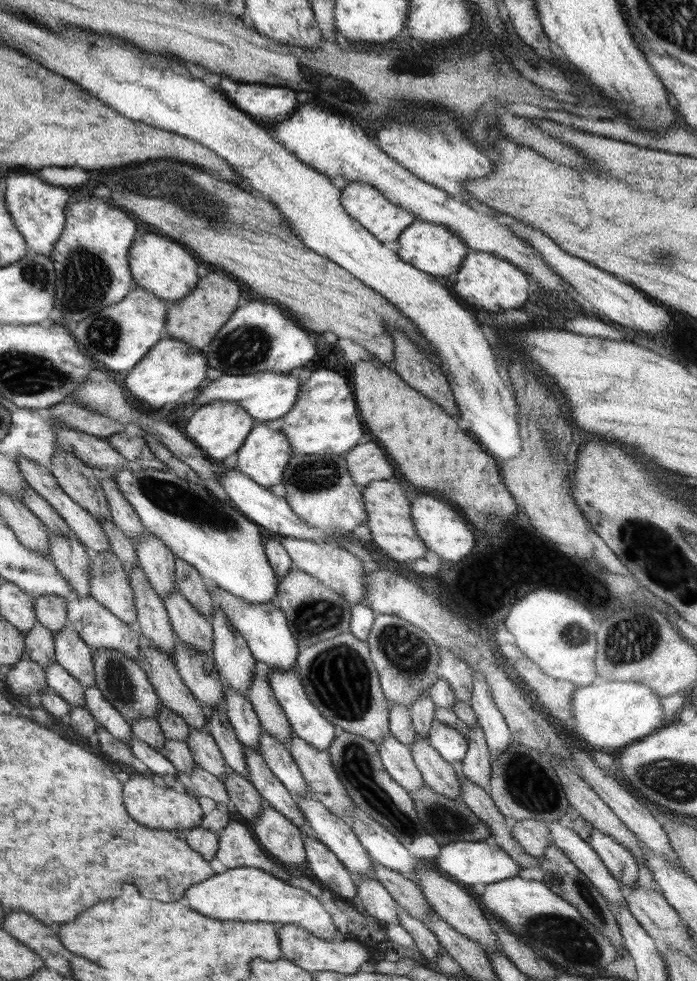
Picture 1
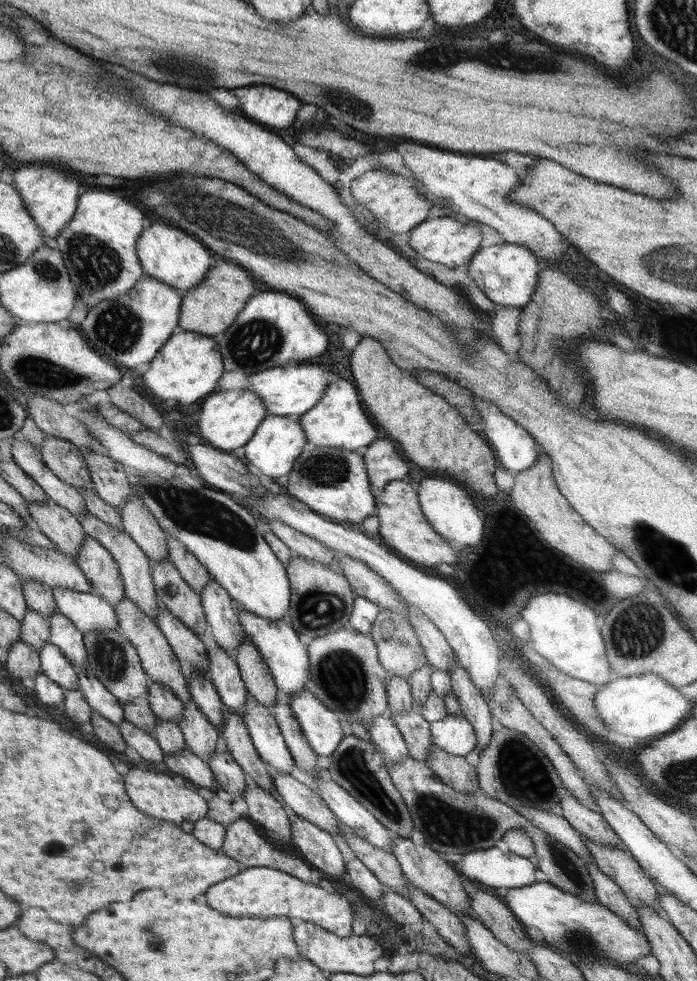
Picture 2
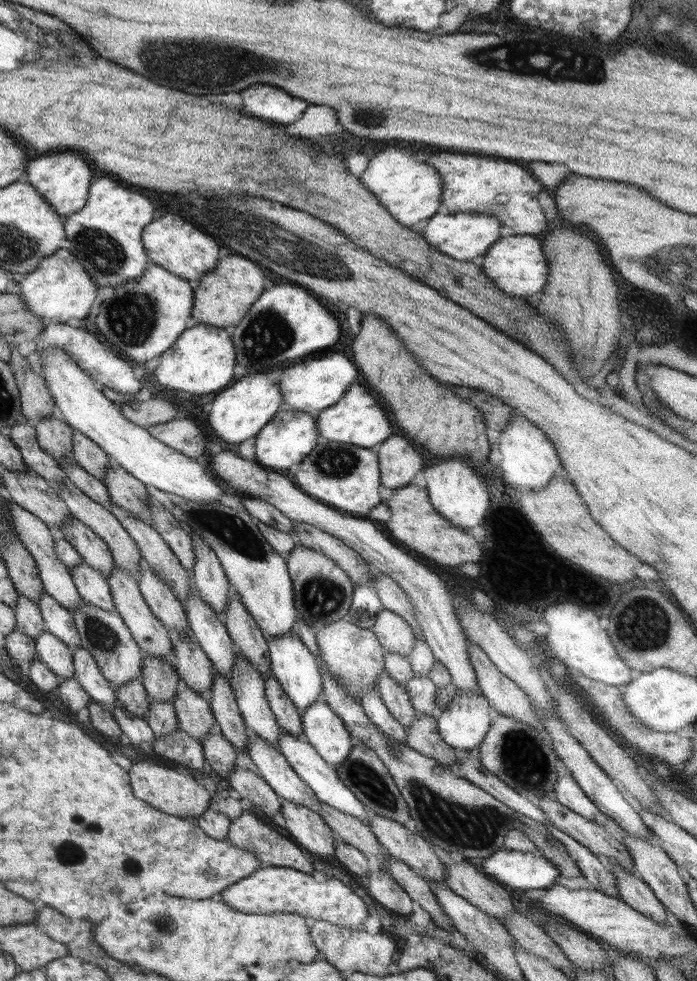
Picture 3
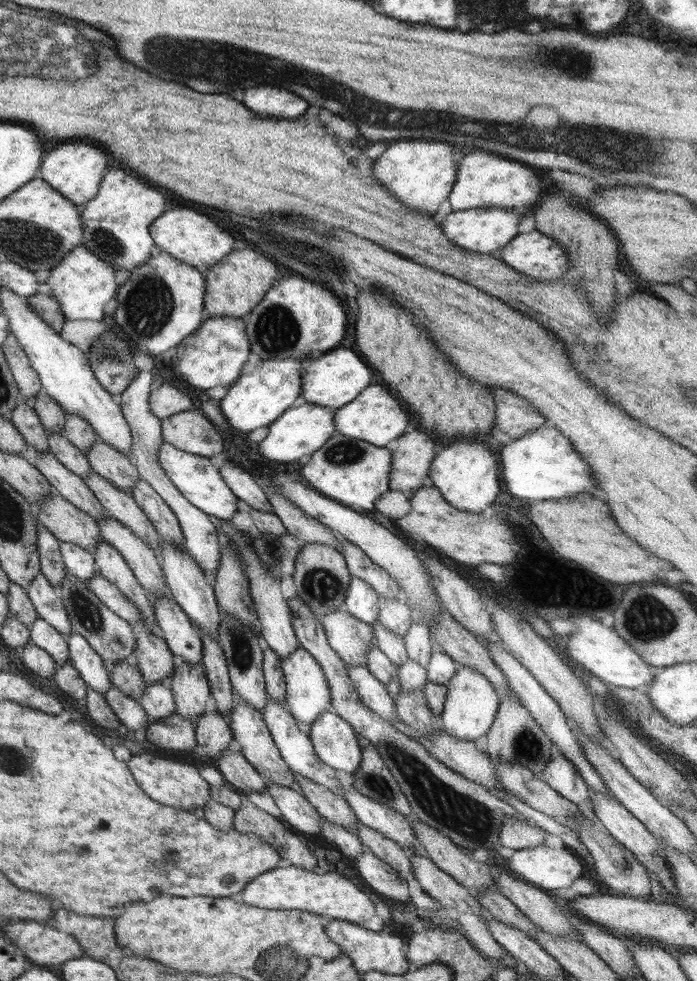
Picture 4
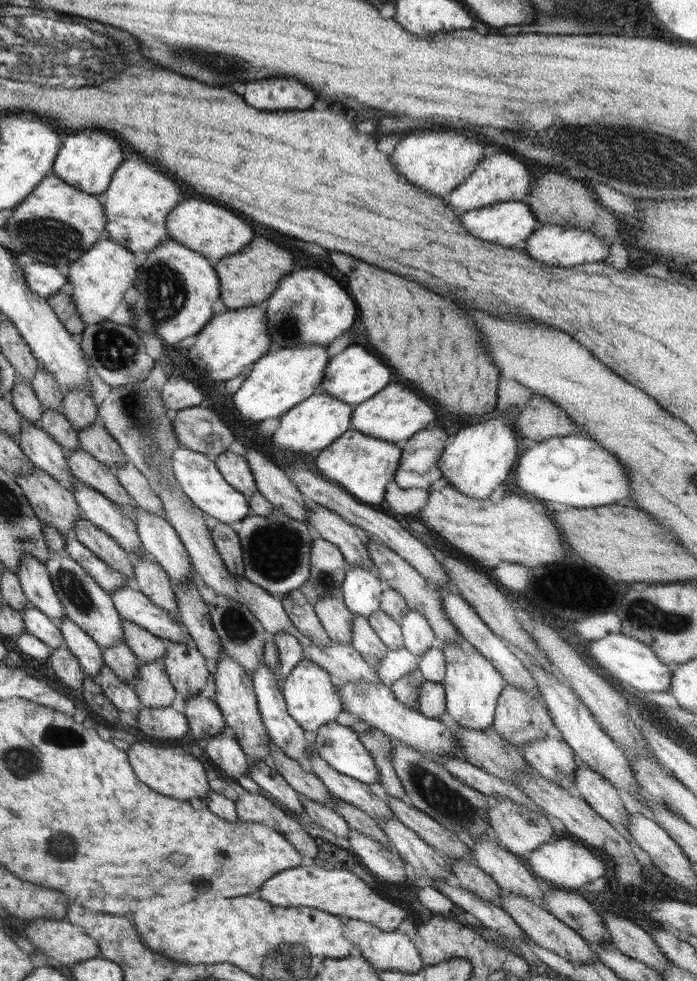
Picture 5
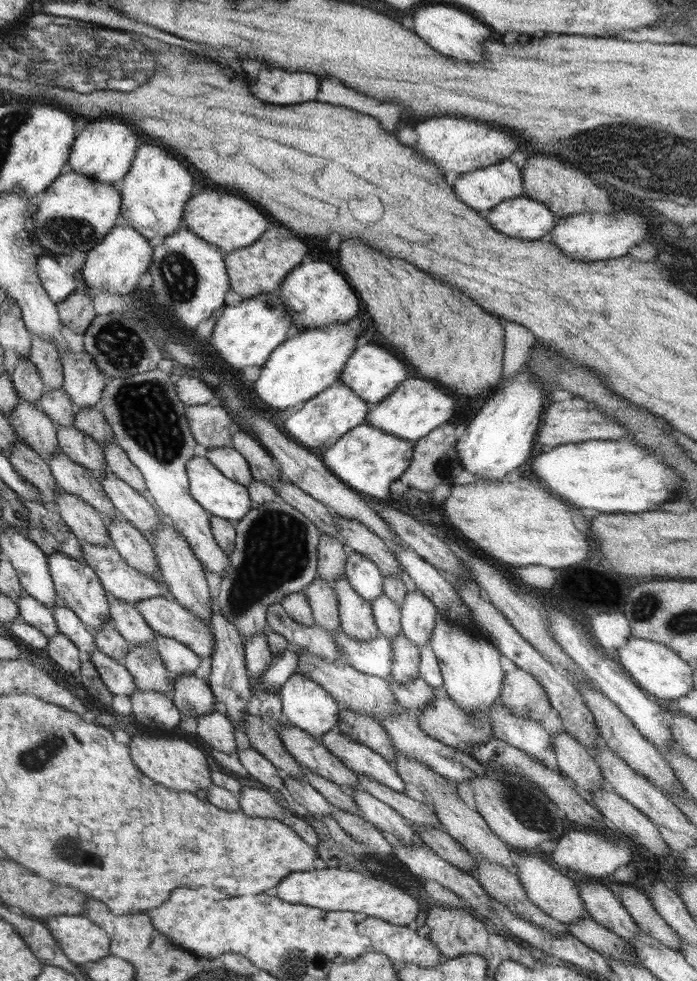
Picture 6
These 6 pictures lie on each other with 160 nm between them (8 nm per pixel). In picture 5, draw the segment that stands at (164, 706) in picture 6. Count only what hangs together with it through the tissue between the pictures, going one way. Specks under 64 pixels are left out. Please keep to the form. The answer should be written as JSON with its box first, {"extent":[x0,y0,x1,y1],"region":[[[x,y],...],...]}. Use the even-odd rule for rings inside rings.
{"extent":[137,707,190,740],"region":[[[173,707],[140,709],[137,716],[138,728],[160,740],[178,740],[188,734],[190,727],[186,715],[176,711]]]}

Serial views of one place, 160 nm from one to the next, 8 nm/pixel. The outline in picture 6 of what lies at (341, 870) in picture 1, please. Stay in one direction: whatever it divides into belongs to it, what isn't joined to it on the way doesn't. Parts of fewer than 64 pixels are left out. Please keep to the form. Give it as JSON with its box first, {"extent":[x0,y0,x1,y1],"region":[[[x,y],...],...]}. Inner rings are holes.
{"extent":[237,746,285,791],"region":[[[252,746],[250,749],[237,749],[237,753],[240,762],[254,779],[259,780],[266,786],[272,786],[272,788],[285,791],[283,773],[263,754],[260,754]]]}

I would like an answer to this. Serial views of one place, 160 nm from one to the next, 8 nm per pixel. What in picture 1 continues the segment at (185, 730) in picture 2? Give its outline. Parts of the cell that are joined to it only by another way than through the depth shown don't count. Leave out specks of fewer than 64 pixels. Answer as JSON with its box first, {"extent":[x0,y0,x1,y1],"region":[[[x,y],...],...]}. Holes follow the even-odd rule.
{"extent":[187,727,227,783],"region":[[[207,727],[191,730],[187,745],[197,766],[207,770],[224,783],[227,777],[227,764]]]}

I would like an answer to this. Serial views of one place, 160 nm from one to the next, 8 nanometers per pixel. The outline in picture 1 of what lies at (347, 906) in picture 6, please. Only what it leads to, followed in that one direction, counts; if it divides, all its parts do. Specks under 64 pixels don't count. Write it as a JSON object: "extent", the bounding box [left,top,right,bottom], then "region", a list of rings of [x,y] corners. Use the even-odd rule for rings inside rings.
{"extent":[185,868,338,941],"region":[[[231,868],[185,890],[187,905],[198,914],[218,921],[295,925],[320,939],[331,941],[338,931],[332,915],[316,896],[296,888],[259,868]]]}

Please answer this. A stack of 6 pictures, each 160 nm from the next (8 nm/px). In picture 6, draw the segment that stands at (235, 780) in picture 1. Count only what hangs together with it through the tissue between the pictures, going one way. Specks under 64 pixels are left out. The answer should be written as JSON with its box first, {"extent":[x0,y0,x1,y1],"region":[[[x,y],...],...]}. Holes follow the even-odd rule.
{"extent":[167,674,215,718],"region":[[[179,674],[176,676],[173,689],[167,697],[177,706],[182,715],[197,718],[215,710],[215,696],[209,684],[194,675]]]}

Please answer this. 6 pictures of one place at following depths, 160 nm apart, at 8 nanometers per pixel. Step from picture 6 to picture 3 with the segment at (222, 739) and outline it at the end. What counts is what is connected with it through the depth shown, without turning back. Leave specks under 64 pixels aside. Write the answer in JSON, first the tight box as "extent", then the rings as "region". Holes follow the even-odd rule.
{"extent":[228,768,281,825],"region":[[[234,768],[228,778],[230,784],[240,798],[252,802],[252,812],[260,820],[274,825],[272,819],[278,812],[281,812],[281,797],[272,790],[272,787],[252,771]]]}

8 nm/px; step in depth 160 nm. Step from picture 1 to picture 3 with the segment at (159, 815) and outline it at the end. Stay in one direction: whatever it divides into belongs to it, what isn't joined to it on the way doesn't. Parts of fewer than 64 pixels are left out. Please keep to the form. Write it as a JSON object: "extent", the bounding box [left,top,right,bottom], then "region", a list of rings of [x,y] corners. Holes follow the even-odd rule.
{"extent":[129,762,210,819],"region":[[[150,762],[134,763],[129,772],[134,795],[140,796],[140,800],[152,804],[160,812],[184,819],[195,819],[209,809],[210,792],[199,784],[192,774],[180,774],[178,768],[159,766]]]}

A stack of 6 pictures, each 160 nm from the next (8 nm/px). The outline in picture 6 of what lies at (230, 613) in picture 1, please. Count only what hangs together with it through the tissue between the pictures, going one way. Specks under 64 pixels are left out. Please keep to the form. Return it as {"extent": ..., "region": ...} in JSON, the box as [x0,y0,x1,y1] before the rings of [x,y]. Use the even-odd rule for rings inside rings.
{"extent":[278,673,341,737],"region":[[[294,673],[278,691],[284,716],[294,726],[308,733],[312,737],[322,736],[336,729],[339,722],[341,708],[338,702],[330,696],[330,693],[318,682],[312,680],[304,673]]]}

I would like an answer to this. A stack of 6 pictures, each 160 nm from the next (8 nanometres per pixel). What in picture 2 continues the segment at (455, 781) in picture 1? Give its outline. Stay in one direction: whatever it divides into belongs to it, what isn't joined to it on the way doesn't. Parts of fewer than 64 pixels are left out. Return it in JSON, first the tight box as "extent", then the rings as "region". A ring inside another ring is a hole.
{"extent":[387,709,433,763],"region":[[[414,709],[407,712],[388,712],[387,715],[395,722],[407,742],[409,757],[426,763],[433,745],[429,722]]]}

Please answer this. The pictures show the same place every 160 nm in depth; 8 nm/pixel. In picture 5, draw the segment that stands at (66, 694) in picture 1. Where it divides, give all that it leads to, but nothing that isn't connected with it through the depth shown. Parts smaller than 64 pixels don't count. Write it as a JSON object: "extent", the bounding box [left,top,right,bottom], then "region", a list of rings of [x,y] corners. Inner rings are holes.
{"extent":[21,607,65,650],"region":[[[36,607],[27,608],[21,615],[25,624],[25,631],[39,638],[51,650],[65,646],[65,640],[59,627]]]}

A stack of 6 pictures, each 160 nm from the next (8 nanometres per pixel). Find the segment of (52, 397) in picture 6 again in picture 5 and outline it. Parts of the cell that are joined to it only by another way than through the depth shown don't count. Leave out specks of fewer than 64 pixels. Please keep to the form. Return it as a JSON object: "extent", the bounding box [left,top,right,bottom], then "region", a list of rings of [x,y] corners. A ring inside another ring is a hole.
{"extent":[37,408,81,452],"region":[[[44,408],[42,419],[39,420],[37,426],[43,428],[65,452],[81,448],[77,430],[59,410]]]}

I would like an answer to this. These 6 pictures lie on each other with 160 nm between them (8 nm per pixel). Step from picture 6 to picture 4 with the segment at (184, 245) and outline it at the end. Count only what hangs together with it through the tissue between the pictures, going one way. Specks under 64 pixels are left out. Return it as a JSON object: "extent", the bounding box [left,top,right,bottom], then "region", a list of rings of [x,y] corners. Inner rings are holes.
{"extent":[112,251,206,358],"region":[[[161,251],[155,252],[148,261],[131,270],[131,277],[128,277],[127,281],[116,291],[118,307],[114,310],[112,317],[116,329],[120,330],[125,340],[132,343],[137,353],[147,352],[158,358],[161,353],[180,344],[185,336],[194,333],[204,322],[206,314],[203,310],[205,293],[203,272]]]}

